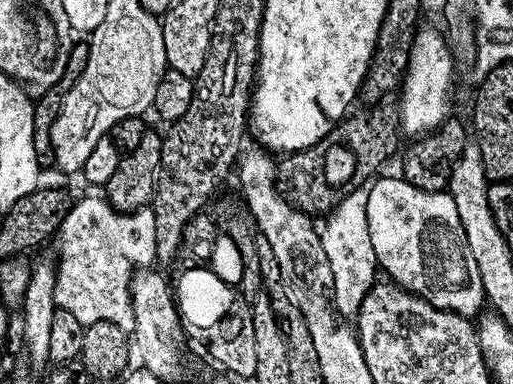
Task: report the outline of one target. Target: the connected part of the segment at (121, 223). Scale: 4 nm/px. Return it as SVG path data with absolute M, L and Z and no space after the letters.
M90 195L73 204L60 228L62 255L71 259L70 271L59 270L54 302L59 308L83 325L96 321L112 321L117 327L134 326L132 280L136 274L134 263L150 265L155 262L156 217L150 207L139 211L119 213L109 199Z

